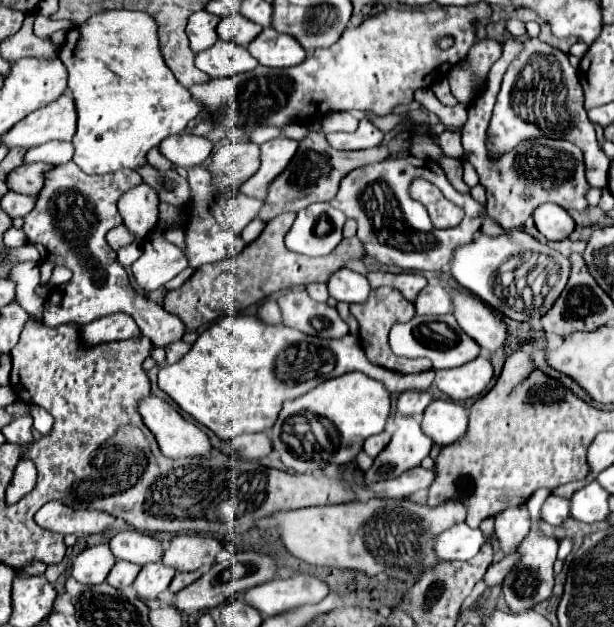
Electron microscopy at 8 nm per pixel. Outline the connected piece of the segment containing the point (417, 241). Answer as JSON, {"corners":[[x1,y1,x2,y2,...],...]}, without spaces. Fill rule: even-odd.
{"corners":[[412,155,388,157,380,163,350,171,342,179,340,191,330,201,330,205,358,223,358,239,364,243,370,257,378,259,384,265,396,265,400,269,414,271,442,271,442,267,452,259,452,251,456,251,456,247,462,247,464,243,470,243,484,223,484,207,476,199,472,199,470,193,458,193,450,185,438,163,422,161],[416,177,428,179,442,191,442,195,448,195,452,203,462,207,466,211,464,221,452,229,436,229,424,205,408,195,408,187]]}

